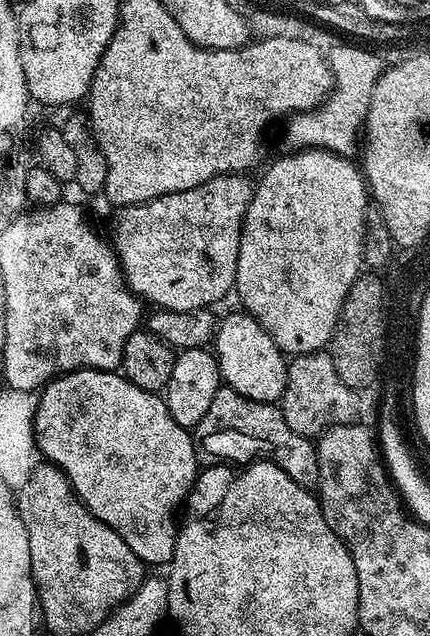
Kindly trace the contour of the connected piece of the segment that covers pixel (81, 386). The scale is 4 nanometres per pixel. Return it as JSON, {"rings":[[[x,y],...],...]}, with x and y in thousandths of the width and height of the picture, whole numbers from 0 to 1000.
{"rings":[[[167,582],[158,588],[144,588],[135,594],[121,596],[91,615],[91,632],[84,645],[81,690],[91,712],[105,714],[105,722],[119,723],[128,731],[149,741],[149,747],[163,755],[163,761],[174,767],[177,778],[195,788],[221,814],[237,818],[258,833],[270,833],[284,849],[302,863],[326,876],[326,882],[347,892],[372,890],[398,885],[400,869],[409,860],[409,836],[414,832],[414,810],[423,797],[435,791],[437,780],[447,774],[447,763],[456,759],[460,731],[456,733],[456,714],[460,703],[449,684],[430,671],[395,654],[391,638],[370,618],[351,613],[333,613],[300,601],[286,586],[256,582]]]}

